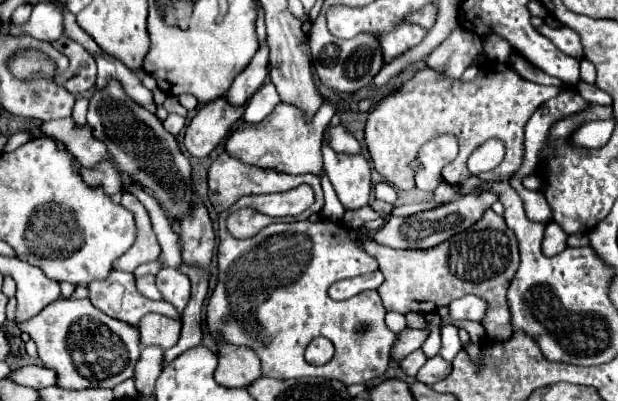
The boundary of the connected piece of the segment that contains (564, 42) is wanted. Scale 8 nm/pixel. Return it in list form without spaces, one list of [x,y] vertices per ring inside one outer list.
[[[552,16],[546,17],[545,23],[546,24],[543,24],[538,31],[550,39],[552,43],[556,43],[560,51],[564,51],[566,55],[576,57],[576,59],[582,59],[582,57],[584,57],[584,49],[582,49],[582,43],[580,43],[580,35],[578,35],[574,29],[566,26],[564,26],[564,29],[552,28],[562,26],[562,24]]]

